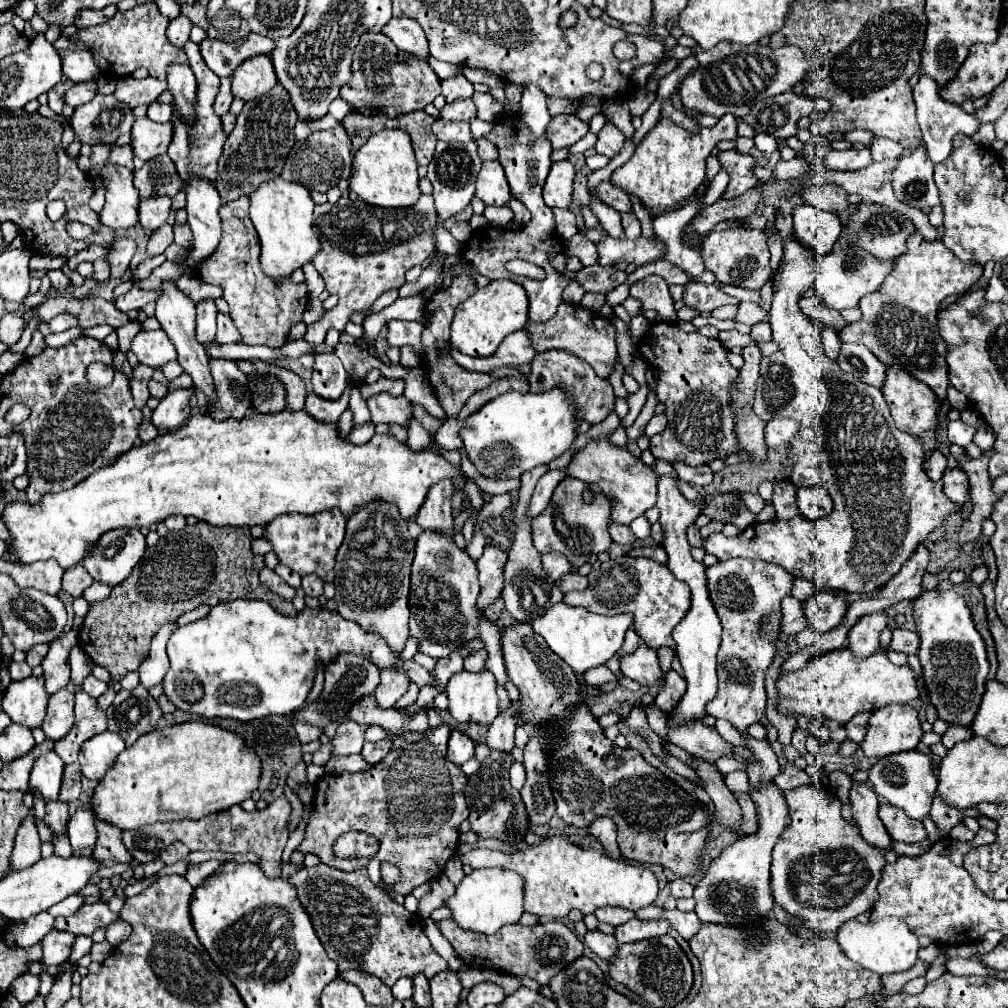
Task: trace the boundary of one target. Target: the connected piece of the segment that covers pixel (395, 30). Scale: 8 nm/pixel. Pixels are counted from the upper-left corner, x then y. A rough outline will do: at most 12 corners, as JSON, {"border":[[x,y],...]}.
{"border":[[392,17],[382,33],[400,51],[428,63],[428,39],[408,17]]}

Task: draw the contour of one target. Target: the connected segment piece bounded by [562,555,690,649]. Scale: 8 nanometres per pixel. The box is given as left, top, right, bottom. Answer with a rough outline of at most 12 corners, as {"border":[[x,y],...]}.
{"border":[[624,555],[594,567],[570,607],[632,613],[652,649],[672,629],[690,589],[666,565]]}

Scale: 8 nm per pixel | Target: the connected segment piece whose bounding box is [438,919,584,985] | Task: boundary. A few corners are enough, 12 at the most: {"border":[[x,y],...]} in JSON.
{"border":[[438,921],[466,965],[526,975],[548,985],[582,957],[562,921],[496,935]]}

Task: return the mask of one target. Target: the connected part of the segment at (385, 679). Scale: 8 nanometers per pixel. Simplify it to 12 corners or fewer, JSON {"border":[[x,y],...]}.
{"border":[[382,671],[374,691],[380,709],[394,707],[410,679]]}

